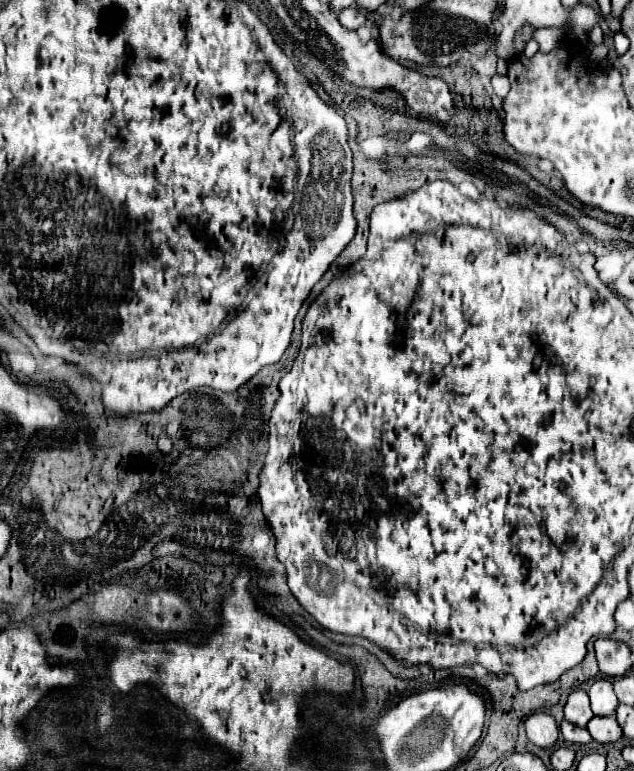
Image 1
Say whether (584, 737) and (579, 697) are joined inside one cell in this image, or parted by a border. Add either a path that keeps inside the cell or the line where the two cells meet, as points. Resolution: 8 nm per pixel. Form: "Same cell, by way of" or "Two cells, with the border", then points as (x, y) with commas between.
Two cells, with the border (564, 719), (568, 720), (569, 722), (572, 722), (573, 724), (576, 724), (577, 726), (586, 728)

